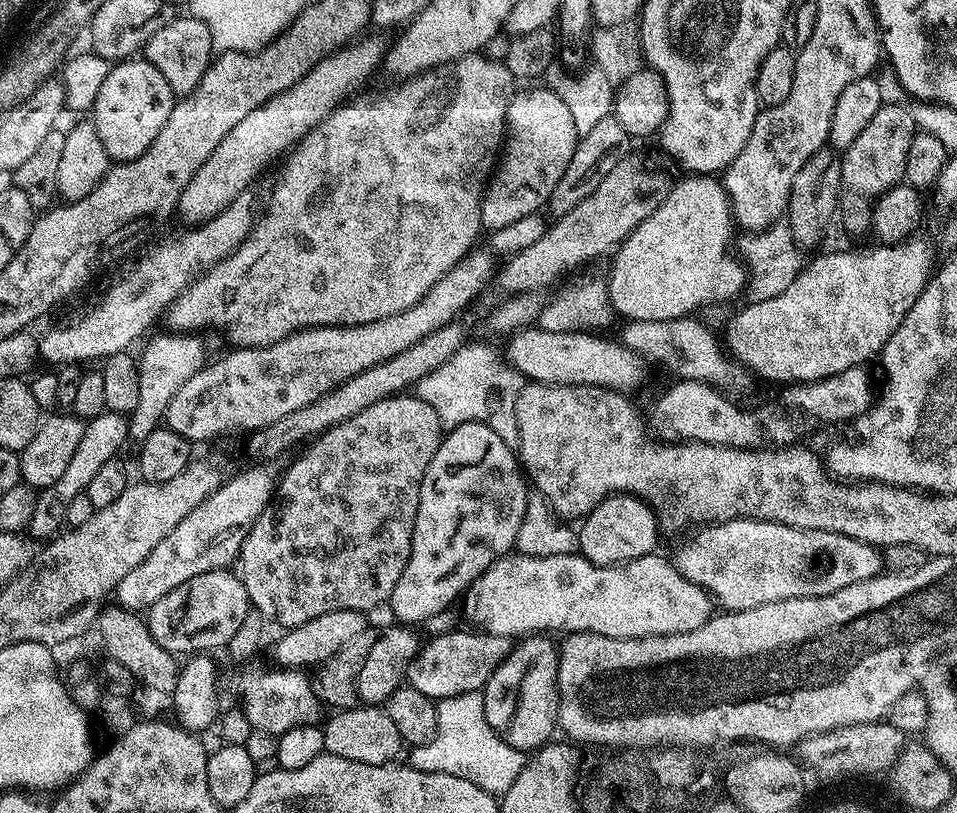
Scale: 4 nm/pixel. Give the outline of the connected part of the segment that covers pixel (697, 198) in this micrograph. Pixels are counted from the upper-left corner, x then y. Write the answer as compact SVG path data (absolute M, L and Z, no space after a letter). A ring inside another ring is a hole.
M688 174L683 177L677 184L673 183L668 189L668 197L662 202L662 206L658 206L658 210L654 210L654 214L650 214L650 218L646 218L646 222L642 222L630 233L626 239L620 243L616 249L612 260L612 273L607 273L608 281L608 303L613 309L616 308L624 315L625 321L630 320L673 320L674 318L682 318L689 314L695 313L695 308L700 308L703 304L720 304L723 300L732 300L740 291L745 291L746 285L749 283L750 276L746 271L745 265L732 257L732 222L734 224L733 202L729 199L729 193L724 188L723 183L715 175L712 174Z

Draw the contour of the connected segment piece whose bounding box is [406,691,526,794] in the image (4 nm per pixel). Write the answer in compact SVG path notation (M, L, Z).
M483 691L437 700L436 709L438 734L434 734L434 739L426 742L426 746L412 748L409 756L406 756L407 763L414 770L454 774L454 778L466 778L466 782L474 782L474 786L482 786L482 790L493 794L510 790L510 786L514 786L514 780L522 774L526 756L514 746L502 742L490 722L486 722Z

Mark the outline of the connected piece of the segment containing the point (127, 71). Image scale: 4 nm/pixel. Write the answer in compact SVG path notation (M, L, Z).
M129 58L109 67L106 82L102 82L102 90L98 90L90 116L109 157L116 162L133 160L147 150L154 138L158 138L162 126L166 126L166 118L170 118L173 103L174 93L166 78L162 78L148 60Z

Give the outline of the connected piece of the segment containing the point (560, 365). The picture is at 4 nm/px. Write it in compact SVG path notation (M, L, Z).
M525 326L511 333L512 341L510 341L508 344L506 360L507 363L511 365L511 367L515 368L521 376L537 384L573 384L574 386L598 386L599 388L612 388L615 390L615 392L623 392L625 394L631 393L631 388L636 387L644 378L644 368L646 369L645 361L641 360L640 357L635 356L631 350L629 350L619 341L613 340L613 342L608 342L604 338L591 336L592 334L593 333L588 330L577 330L574 332L551 332L550 330L546 330L543 326Z

